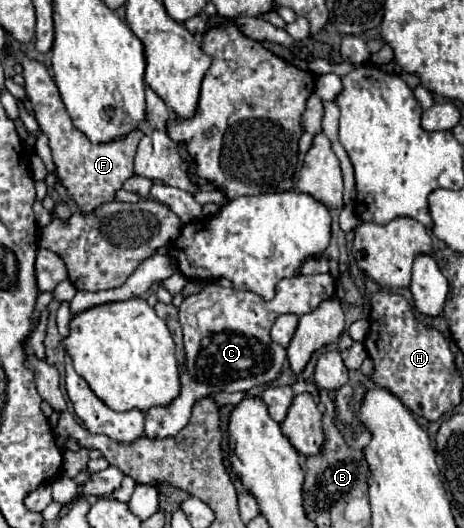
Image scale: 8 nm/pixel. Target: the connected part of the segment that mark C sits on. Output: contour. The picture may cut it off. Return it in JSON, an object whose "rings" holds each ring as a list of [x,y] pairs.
{"rings":[[[297,275],[281,279],[273,299],[263,299],[253,291],[225,289],[209,283],[201,293],[187,297],[179,307],[183,325],[183,341],[187,353],[187,373],[181,373],[181,395],[169,407],[153,407],[145,415],[145,435],[149,439],[167,439],[177,435],[191,417],[191,407],[197,399],[221,391],[249,391],[255,385],[275,381],[287,361],[287,351],[271,341],[271,325],[283,313],[297,317],[311,313],[321,301],[335,295],[335,279],[325,275]]]}

